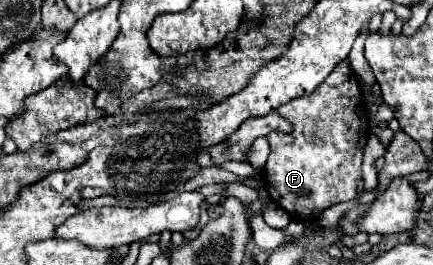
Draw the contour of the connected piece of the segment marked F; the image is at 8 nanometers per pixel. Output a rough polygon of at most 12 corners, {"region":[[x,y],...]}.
{"region":[[340,61],[276,111],[264,183],[294,219],[358,197],[364,93]]}

